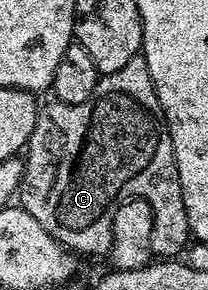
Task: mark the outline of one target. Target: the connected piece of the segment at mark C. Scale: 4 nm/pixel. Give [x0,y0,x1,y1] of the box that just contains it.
[17,54,191,257]

